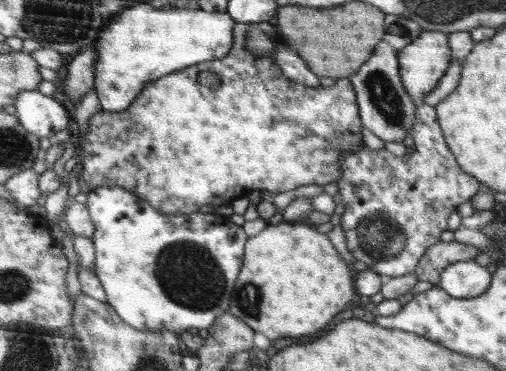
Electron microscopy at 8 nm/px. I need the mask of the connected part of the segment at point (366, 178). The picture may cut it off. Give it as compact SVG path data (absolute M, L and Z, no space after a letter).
M426 105L426 147L416 145L416 151L410 155L395 157L384 148L375 152L367 146L363 146L357 153L342 155L341 179L336 182L343 211L340 226L344 230L347 248L356 261L366 263L368 269L385 279L416 272L421 257L440 242L440 233L446 231L448 215L481 191L481 181L458 165L456 155L445 141L438 119L435 107Z

